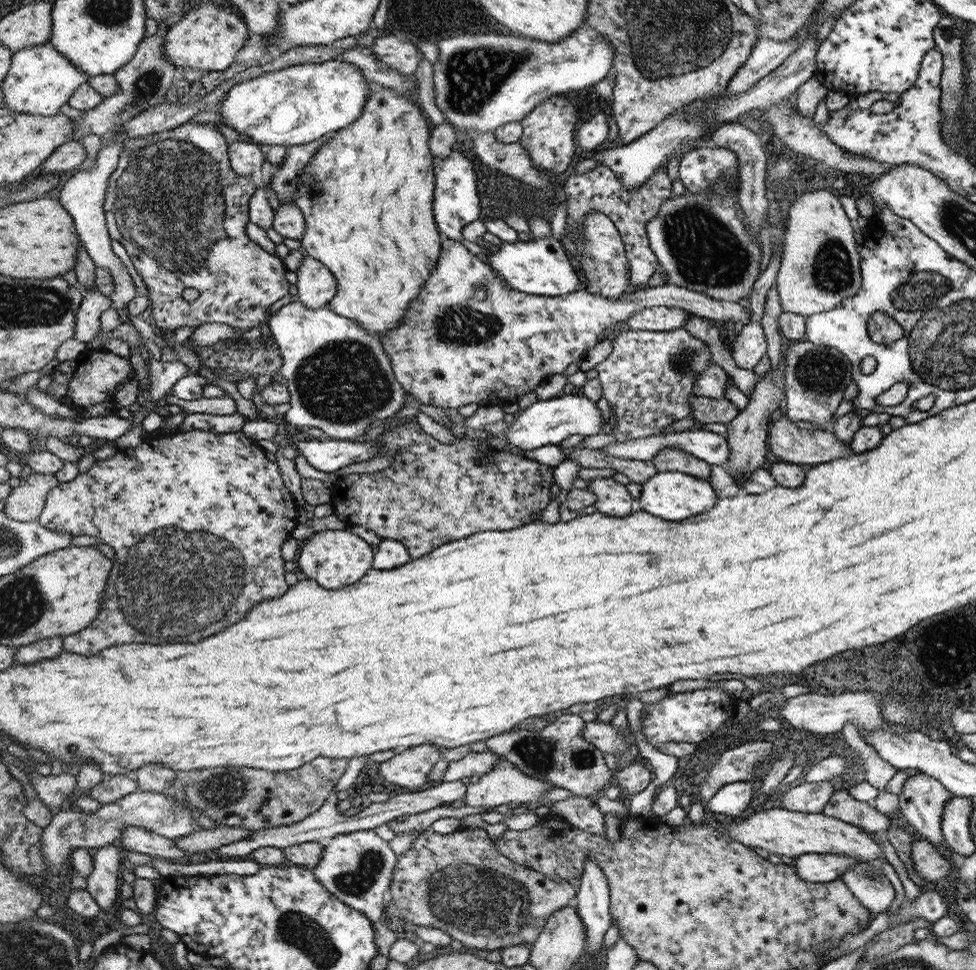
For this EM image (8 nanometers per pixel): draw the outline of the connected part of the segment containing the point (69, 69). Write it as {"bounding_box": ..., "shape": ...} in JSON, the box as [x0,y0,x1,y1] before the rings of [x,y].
{"bounding_box":[1,42,89,116],"shape":[[[50,42],[23,48],[15,53],[9,77],[1,86],[5,92],[5,106],[14,112],[54,116],[60,113],[60,108],[69,102],[81,84],[89,78],[88,74],[78,70]]]}

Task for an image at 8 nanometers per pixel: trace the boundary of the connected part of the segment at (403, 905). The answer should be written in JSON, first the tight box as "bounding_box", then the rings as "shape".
{"bounding_box":[388,827,578,952],"shape":[[[461,827],[451,834],[437,834],[432,828],[428,828],[414,840],[414,843],[411,844],[410,849],[405,854],[399,856],[397,867],[394,868],[393,883],[390,884],[389,889],[392,904],[392,906],[388,908],[389,911],[399,912],[401,918],[412,924],[440,928],[440,930],[447,932],[452,940],[462,943],[464,949],[474,948],[488,952],[504,950],[510,946],[518,946],[518,944],[533,945],[539,938],[545,924],[548,922],[549,916],[552,915],[553,912],[573,904],[574,898],[578,893],[578,887],[575,883],[564,882],[564,880],[552,880],[552,878],[548,879],[544,874],[534,872],[534,870],[530,870],[530,868],[524,868],[521,864],[500,854],[486,830],[473,827]]]}

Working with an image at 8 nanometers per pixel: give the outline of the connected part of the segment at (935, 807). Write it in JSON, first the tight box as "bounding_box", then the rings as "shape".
{"bounding_box":[898,773,957,859],"shape":[[[909,773],[907,775],[907,781],[904,782],[902,792],[899,794],[900,807],[898,812],[904,816],[908,823],[916,830],[917,838],[920,840],[926,840],[928,844],[936,846],[936,848],[949,859],[957,858],[956,855],[952,855],[952,851],[948,849],[946,842],[944,841],[942,834],[942,816],[944,814],[944,808],[948,804],[948,800],[953,797],[953,794],[933,776],[926,773]]]}

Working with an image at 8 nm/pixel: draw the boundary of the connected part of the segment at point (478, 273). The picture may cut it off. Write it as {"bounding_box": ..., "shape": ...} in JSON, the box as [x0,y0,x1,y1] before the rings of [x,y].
{"bounding_box":[380,238,751,409],"shape":[[[446,238],[441,242],[441,256],[437,260],[437,266],[433,268],[432,274],[425,280],[424,287],[421,288],[420,294],[416,299],[410,302],[409,310],[405,314],[405,318],[401,320],[402,324],[400,324],[398,328],[390,329],[390,332],[384,334],[380,340],[384,346],[386,355],[388,355],[393,364],[393,370],[397,380],[402,384],[402,389],[406,390],[406,393],[412,395],[419,403],[446,409],[458,409],[468,404],[504,407],[512,403],[517,403],[521,396],[534,392],[541,382],[553,376],[560,376],[570,364],[581,364],[588,351],[600,342],[600,336],[602,338],[607,328],[625,321],[636,311],[655,306],[681,308],[682,310],[690,312],[692,315],[698,315],[709,321],[731,320],[735,323],[738,320],[742,320],[744,326],[748,326],[751,319],[751,310],[744,309],[738,302],[714,300],[713,297],[668,283],[656,287],[643,286],[636,289],[636,291],[632,291],[632,293],[627,293],[627,296],[623,296],[623,298],[606,298],[586,291],[576,291],[569,295],[560,296],[531,295],[530,293],[520,292],[518,289],[510,288],[509,284],[497,272],[490,268],[488,264],[480,261],[479,257],[470,253],[460,241]]]}

